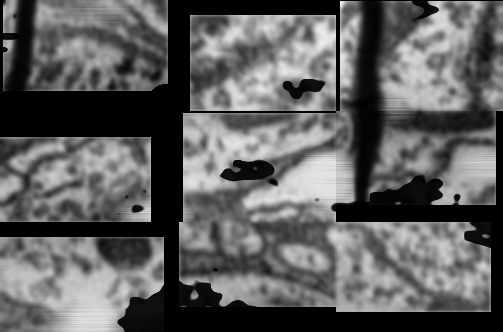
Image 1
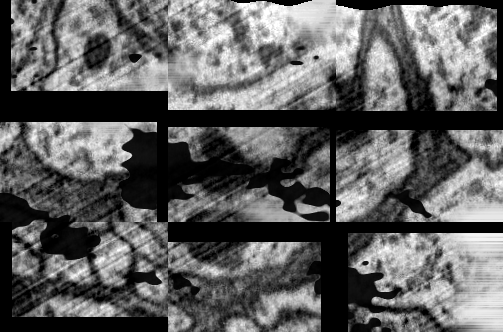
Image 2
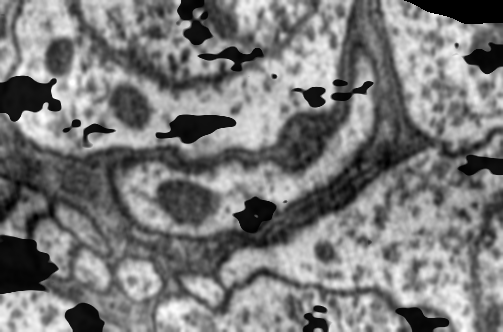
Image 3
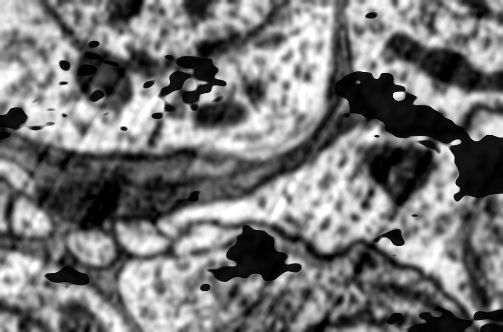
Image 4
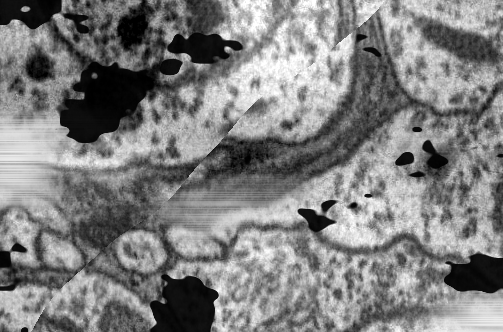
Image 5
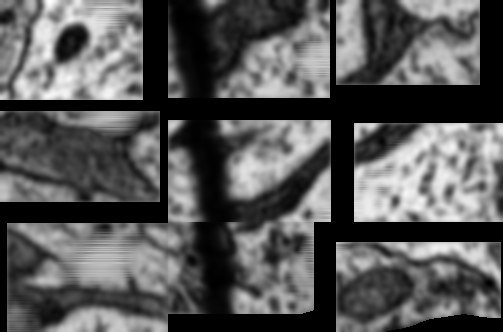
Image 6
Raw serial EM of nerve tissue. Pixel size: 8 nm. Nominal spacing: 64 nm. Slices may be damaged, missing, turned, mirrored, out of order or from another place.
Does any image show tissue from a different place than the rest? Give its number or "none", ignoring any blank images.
none

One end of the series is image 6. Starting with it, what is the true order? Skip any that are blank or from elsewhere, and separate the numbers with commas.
6, 2, 3, 5, 4, 1

